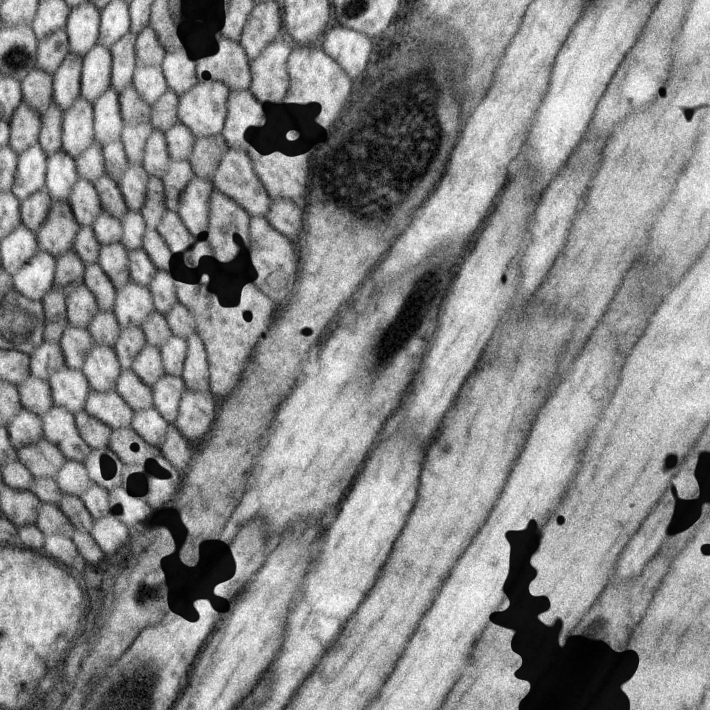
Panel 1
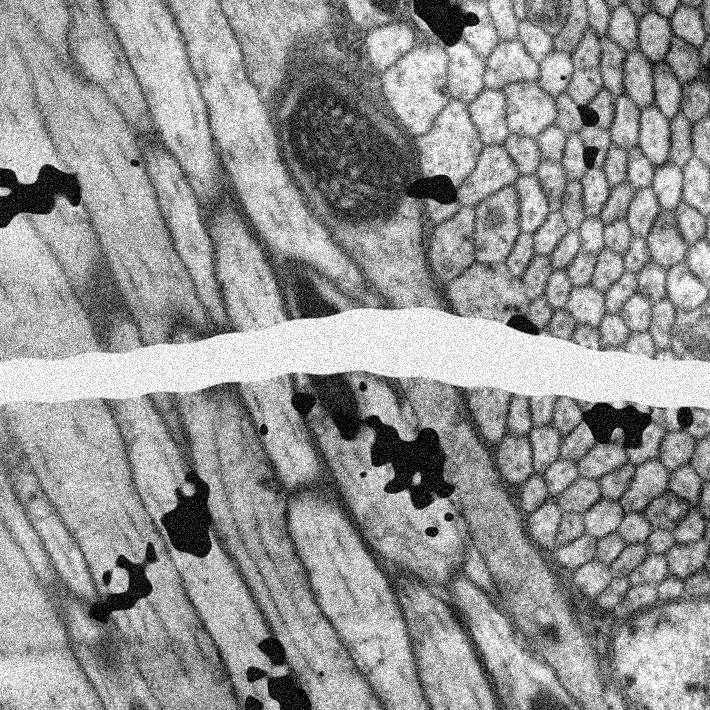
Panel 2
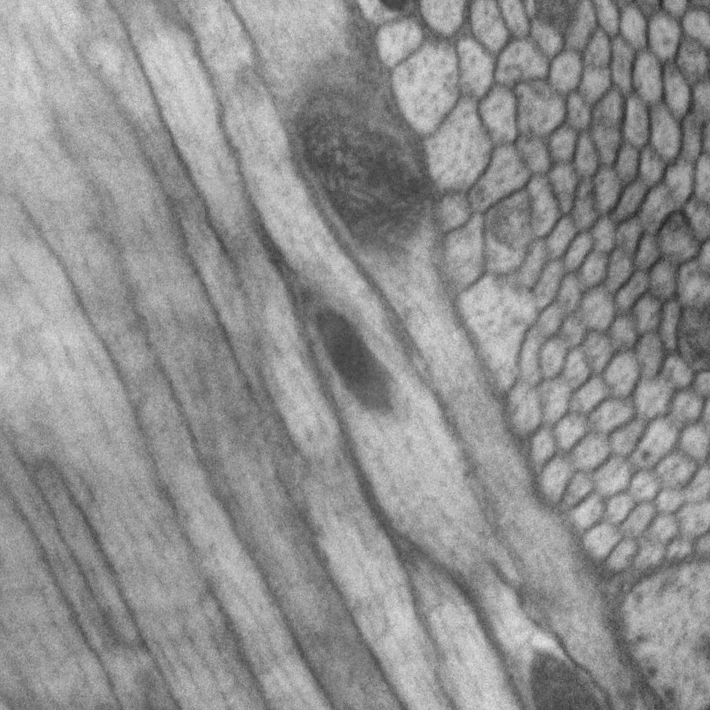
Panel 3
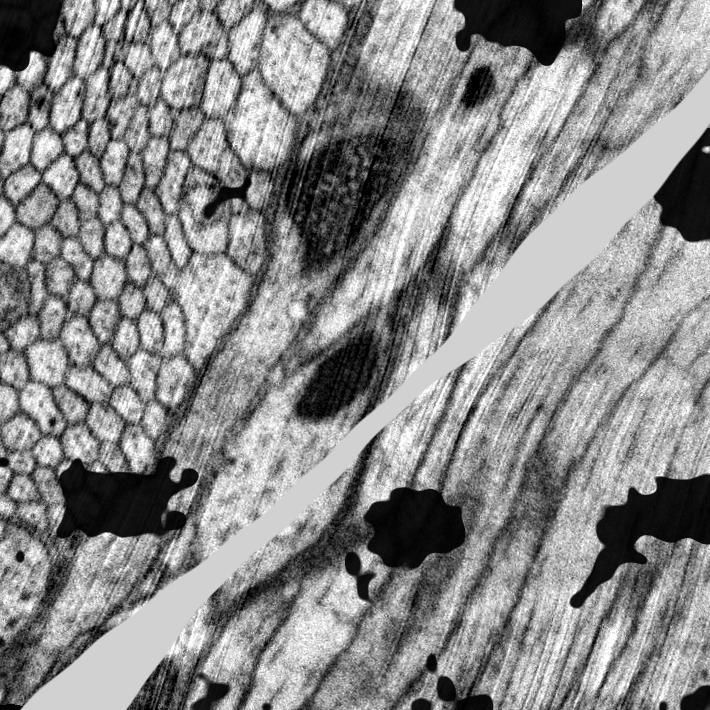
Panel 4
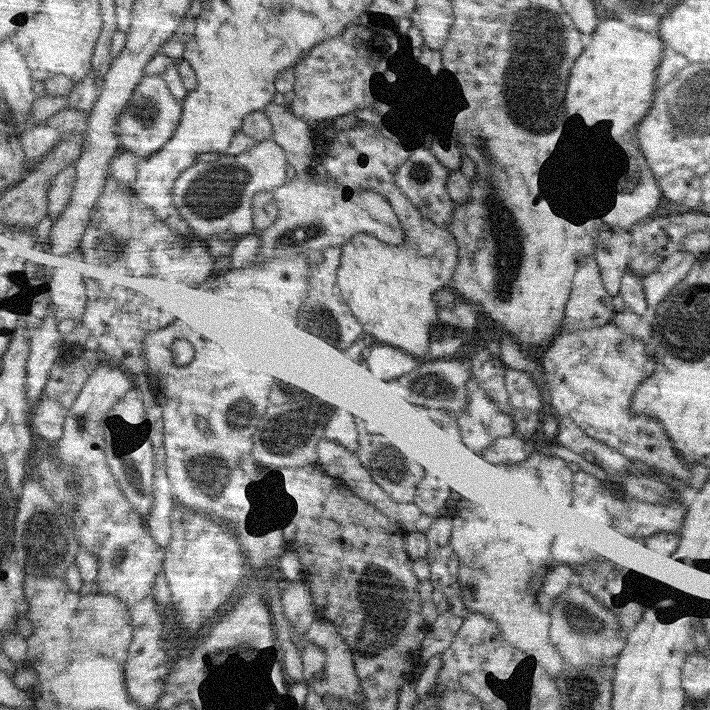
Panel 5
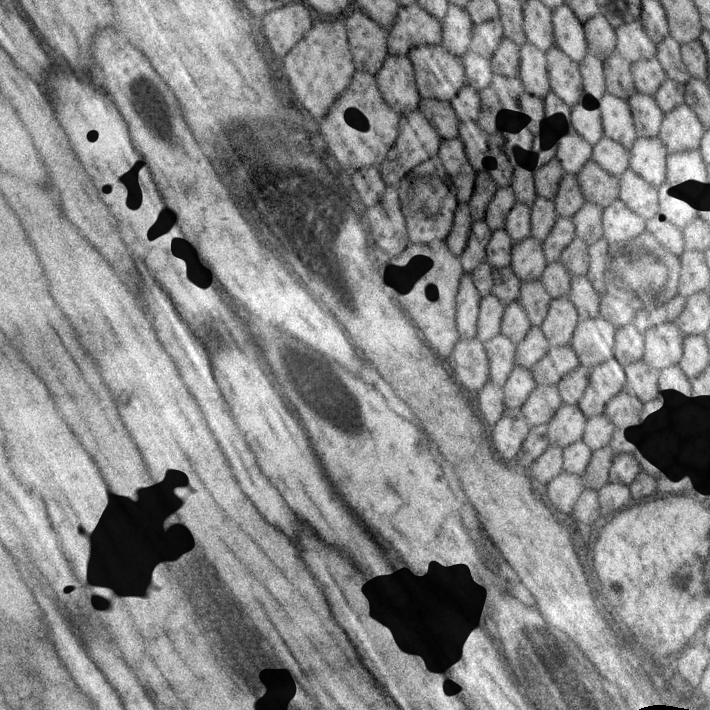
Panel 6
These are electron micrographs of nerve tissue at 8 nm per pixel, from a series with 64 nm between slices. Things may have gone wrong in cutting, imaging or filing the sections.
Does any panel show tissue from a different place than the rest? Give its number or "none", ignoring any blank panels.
5

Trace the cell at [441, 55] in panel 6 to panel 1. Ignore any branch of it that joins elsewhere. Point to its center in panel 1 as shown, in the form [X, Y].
[201, 110]

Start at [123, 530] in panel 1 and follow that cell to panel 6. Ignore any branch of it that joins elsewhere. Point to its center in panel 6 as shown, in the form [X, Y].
[562, 494]

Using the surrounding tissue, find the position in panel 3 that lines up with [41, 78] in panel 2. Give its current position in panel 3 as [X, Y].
[50, 79]

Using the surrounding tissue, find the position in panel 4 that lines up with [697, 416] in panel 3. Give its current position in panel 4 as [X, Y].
[4, 381]

